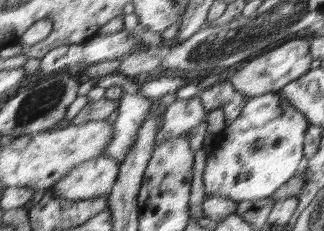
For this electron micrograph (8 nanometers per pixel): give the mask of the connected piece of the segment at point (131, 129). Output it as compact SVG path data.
M128 82L123 90L123 97L118 106L119 115L114 122L114 136L110 144L106 145L103 155L116 159L122 163L127 152L135 143L137 132L147 118L151 99L140 94L140 85Z

